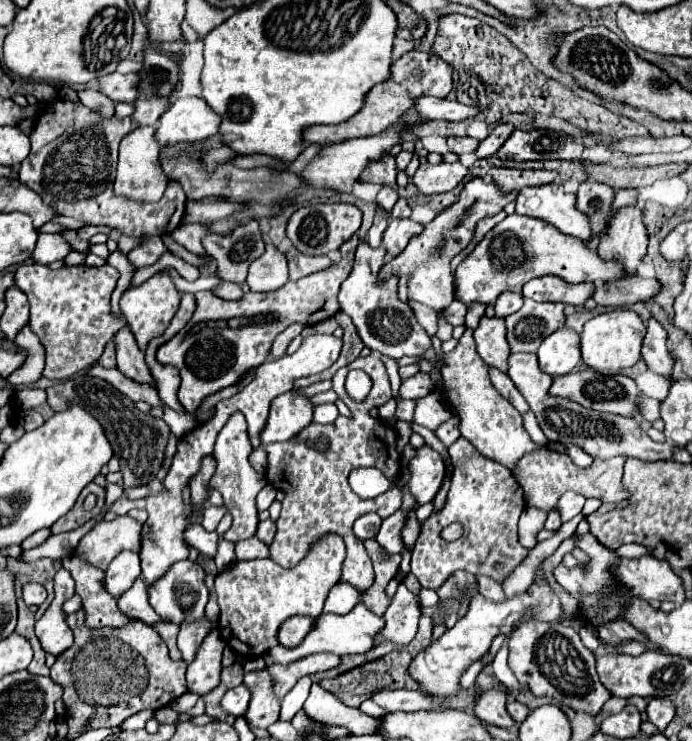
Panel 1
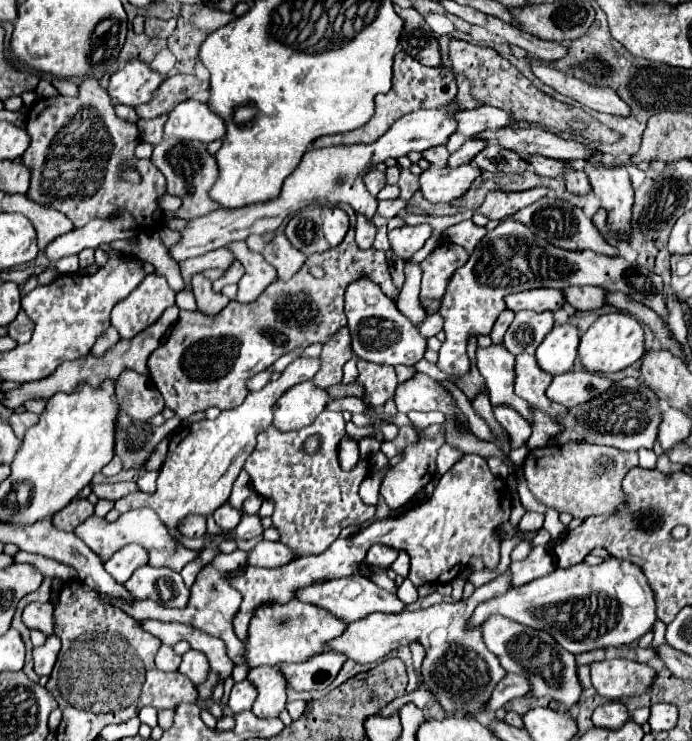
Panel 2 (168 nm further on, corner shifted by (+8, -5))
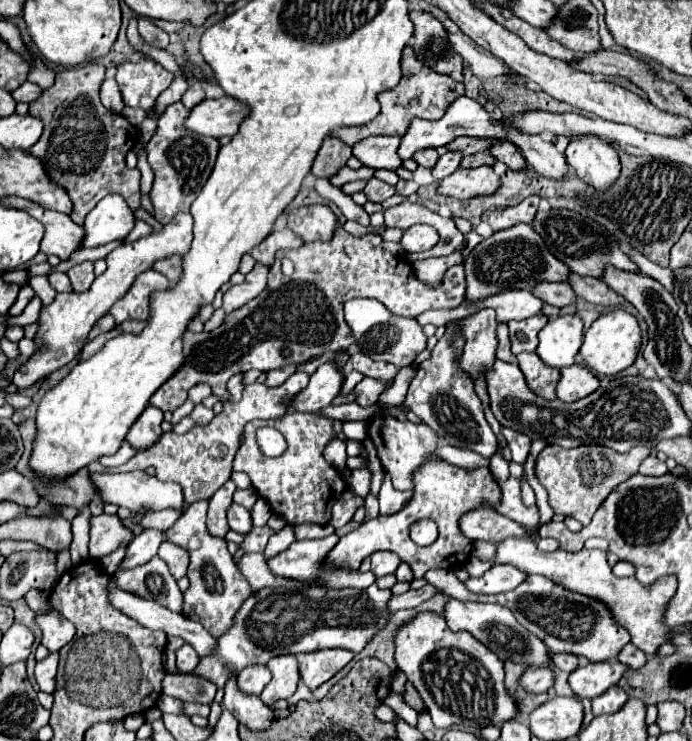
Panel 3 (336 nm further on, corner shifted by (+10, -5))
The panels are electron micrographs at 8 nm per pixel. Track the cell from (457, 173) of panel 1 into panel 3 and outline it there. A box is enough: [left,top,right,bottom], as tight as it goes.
[438,166,500,198]

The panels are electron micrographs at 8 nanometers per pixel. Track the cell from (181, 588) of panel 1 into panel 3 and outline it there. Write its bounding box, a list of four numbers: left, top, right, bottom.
[114,556,182,614]

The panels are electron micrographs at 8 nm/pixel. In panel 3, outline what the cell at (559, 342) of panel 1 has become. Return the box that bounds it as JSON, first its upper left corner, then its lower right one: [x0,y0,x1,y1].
[538,314,582,368]

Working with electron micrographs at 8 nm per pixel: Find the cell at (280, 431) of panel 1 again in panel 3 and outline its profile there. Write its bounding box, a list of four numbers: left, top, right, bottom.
[292,362,344,412]

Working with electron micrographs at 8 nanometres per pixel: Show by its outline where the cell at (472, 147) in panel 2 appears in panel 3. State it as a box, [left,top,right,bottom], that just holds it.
[432,152,462,180]

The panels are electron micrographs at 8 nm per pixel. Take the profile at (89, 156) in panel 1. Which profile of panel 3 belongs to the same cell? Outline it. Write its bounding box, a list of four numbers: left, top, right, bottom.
[30,62,140,224]

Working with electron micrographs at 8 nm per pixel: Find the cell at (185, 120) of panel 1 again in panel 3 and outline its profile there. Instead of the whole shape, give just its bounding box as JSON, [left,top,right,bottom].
[186,96,248,138]

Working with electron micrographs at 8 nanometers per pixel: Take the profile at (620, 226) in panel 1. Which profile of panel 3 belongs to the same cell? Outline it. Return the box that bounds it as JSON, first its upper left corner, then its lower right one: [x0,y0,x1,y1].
[564,134,620,190]

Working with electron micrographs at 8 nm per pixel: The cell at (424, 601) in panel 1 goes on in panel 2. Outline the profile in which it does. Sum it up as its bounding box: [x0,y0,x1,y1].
[398,578,418,606]

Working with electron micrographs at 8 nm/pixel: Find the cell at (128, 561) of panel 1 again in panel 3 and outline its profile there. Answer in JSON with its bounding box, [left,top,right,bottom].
[120,530,164,568]

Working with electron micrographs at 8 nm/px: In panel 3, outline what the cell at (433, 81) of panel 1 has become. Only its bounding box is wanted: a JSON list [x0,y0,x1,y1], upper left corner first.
[332,47,464,146]

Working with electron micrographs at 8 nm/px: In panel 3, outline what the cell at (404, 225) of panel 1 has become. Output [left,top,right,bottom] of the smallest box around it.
[400,224,438,252]

